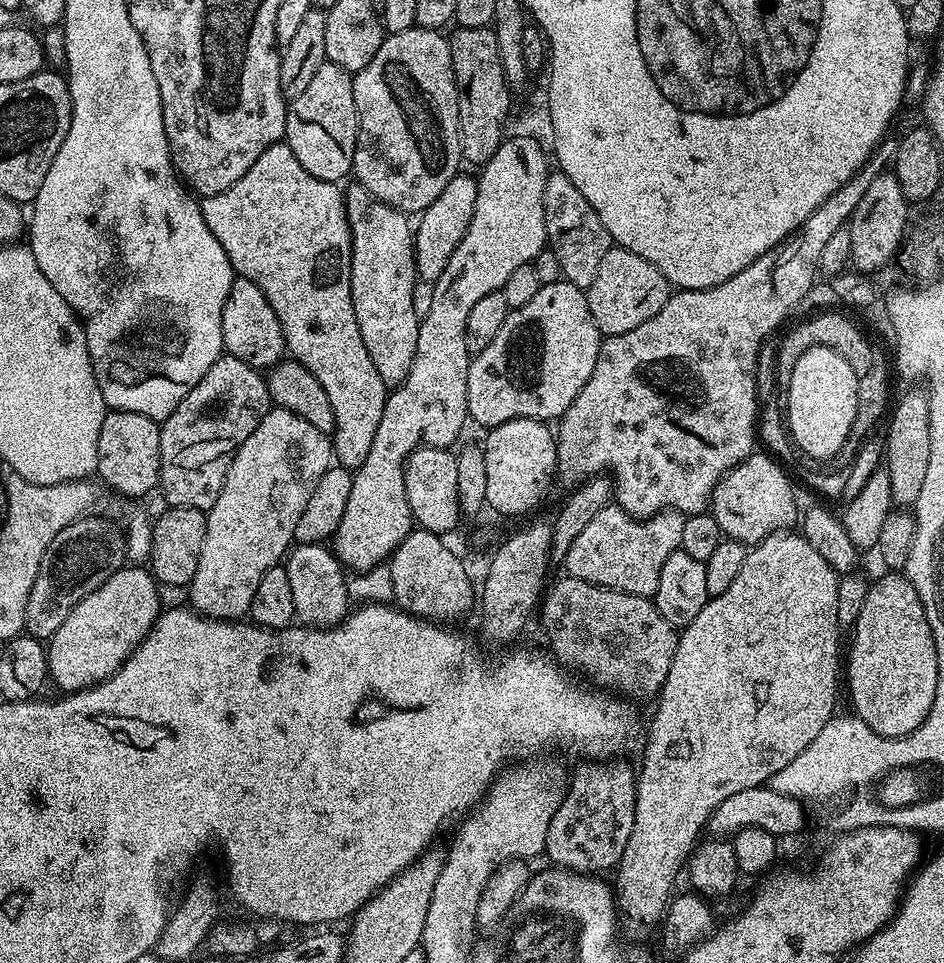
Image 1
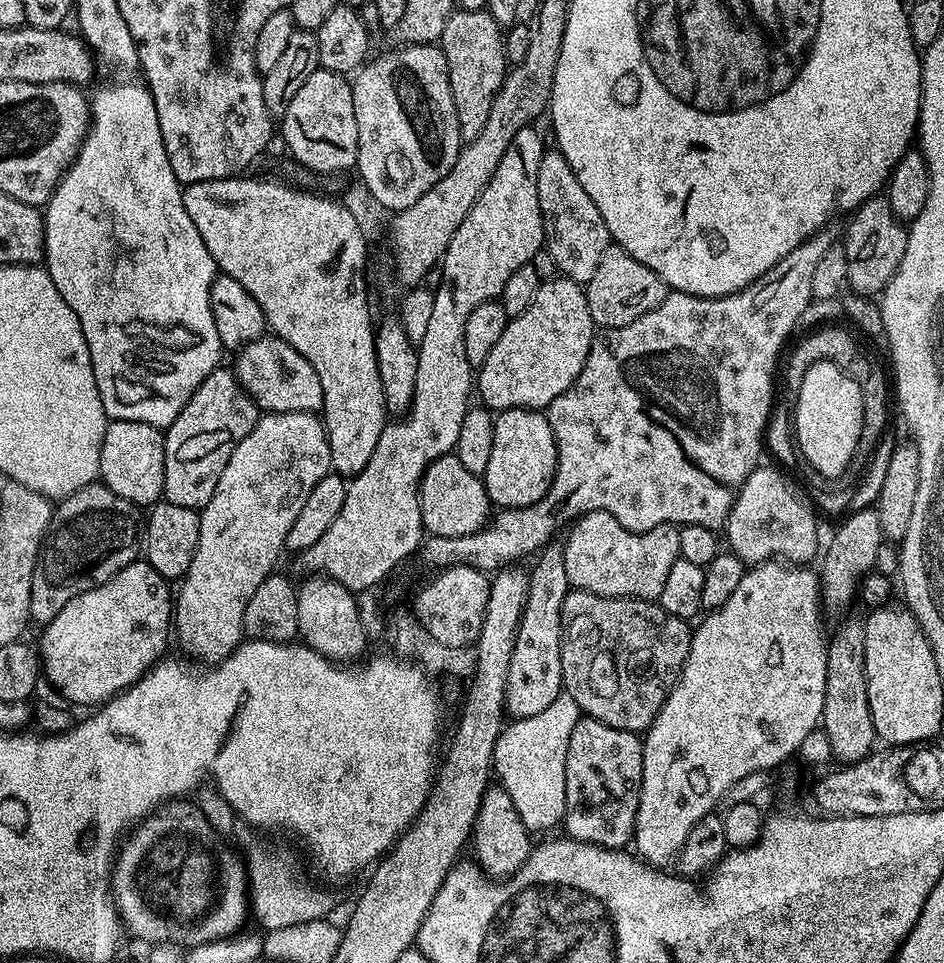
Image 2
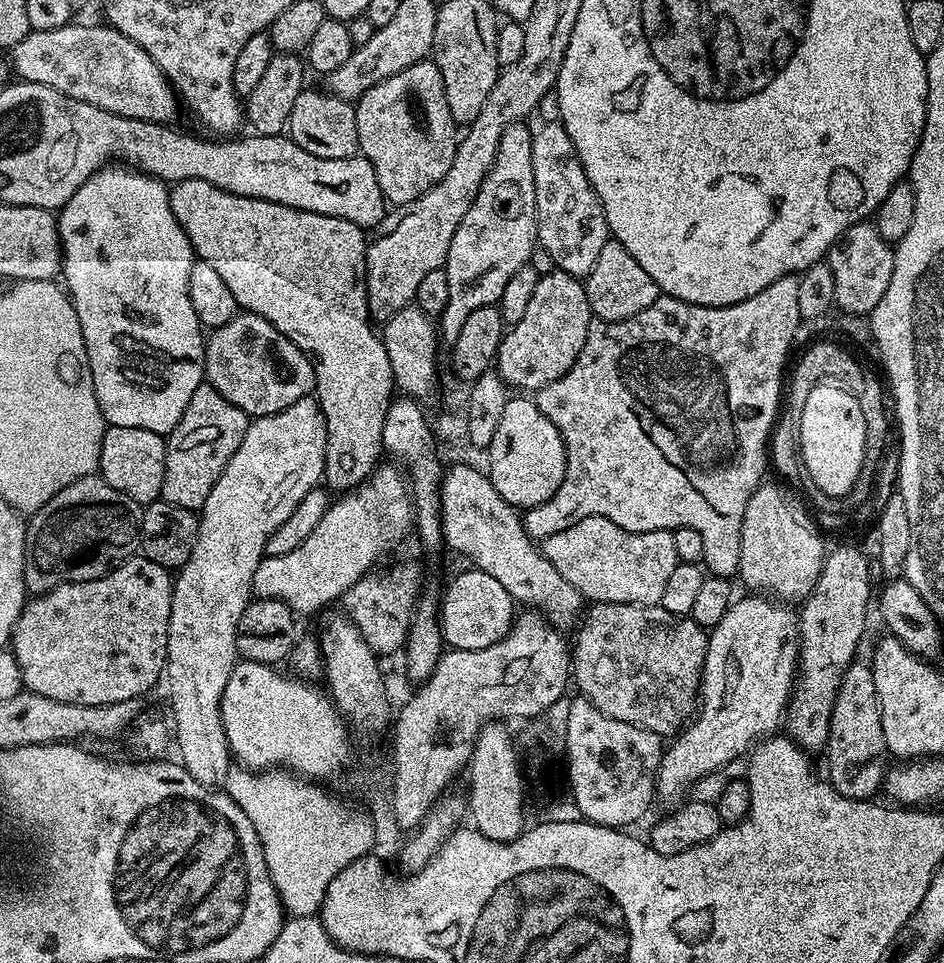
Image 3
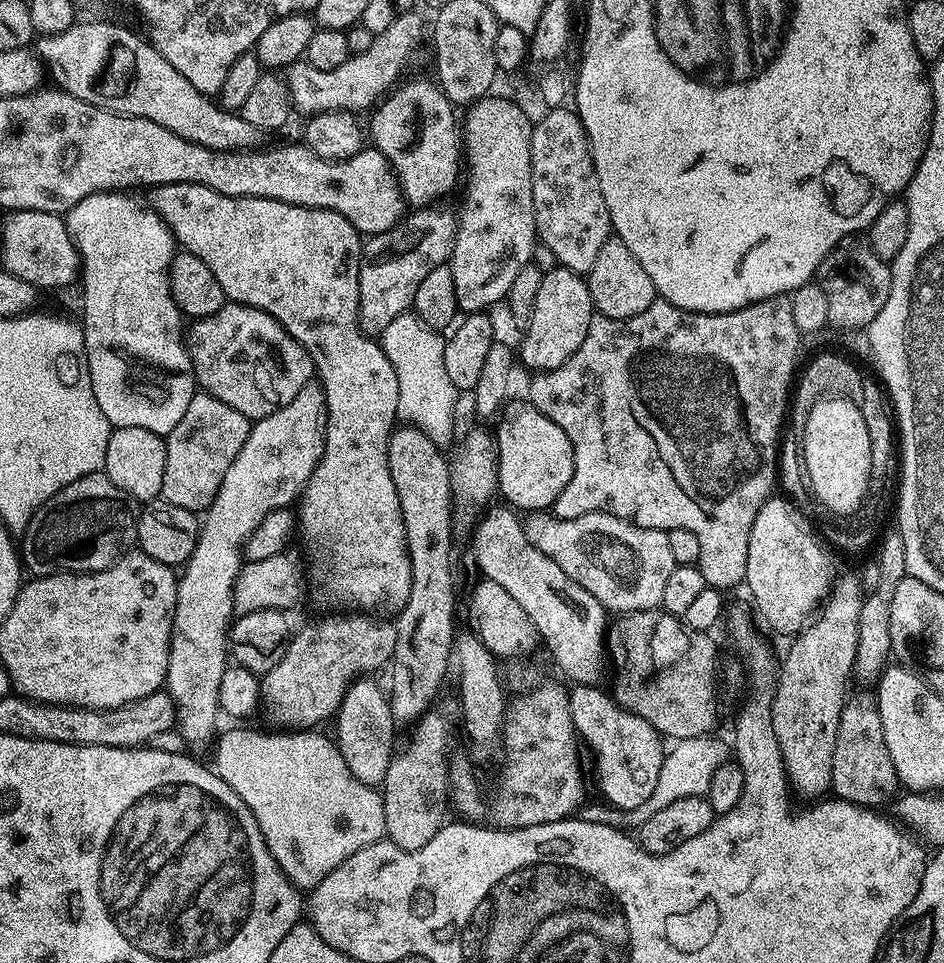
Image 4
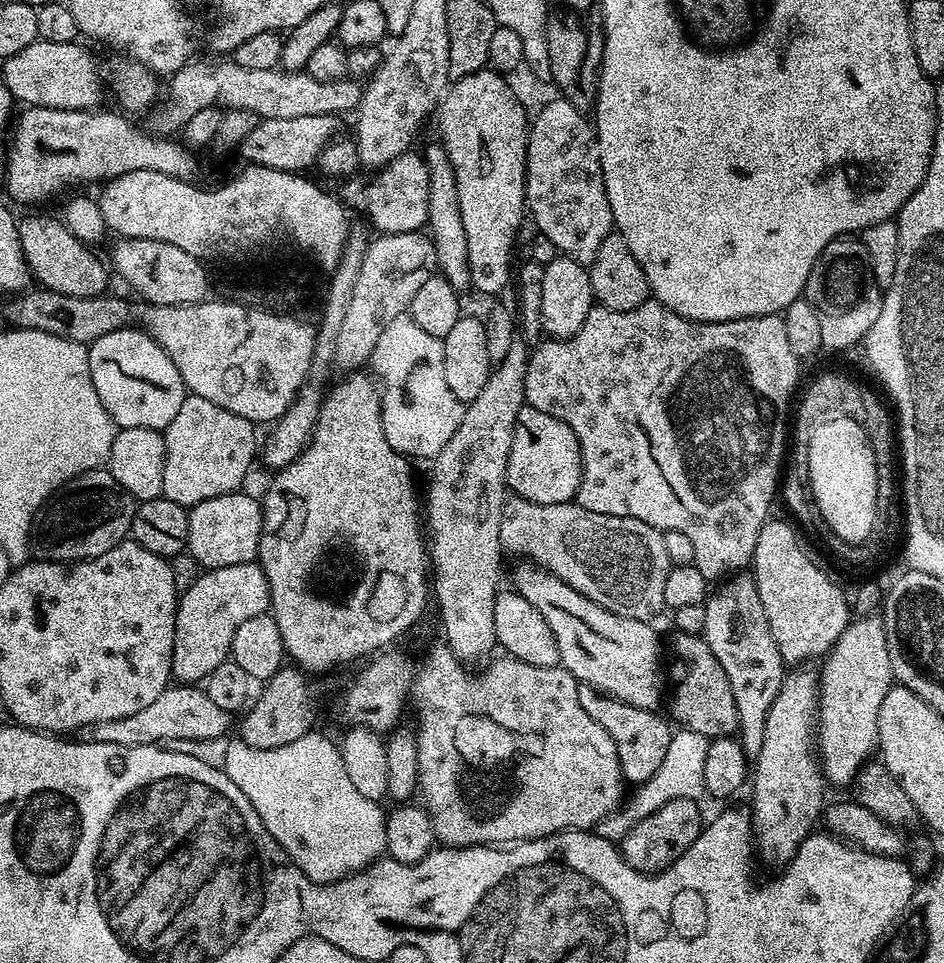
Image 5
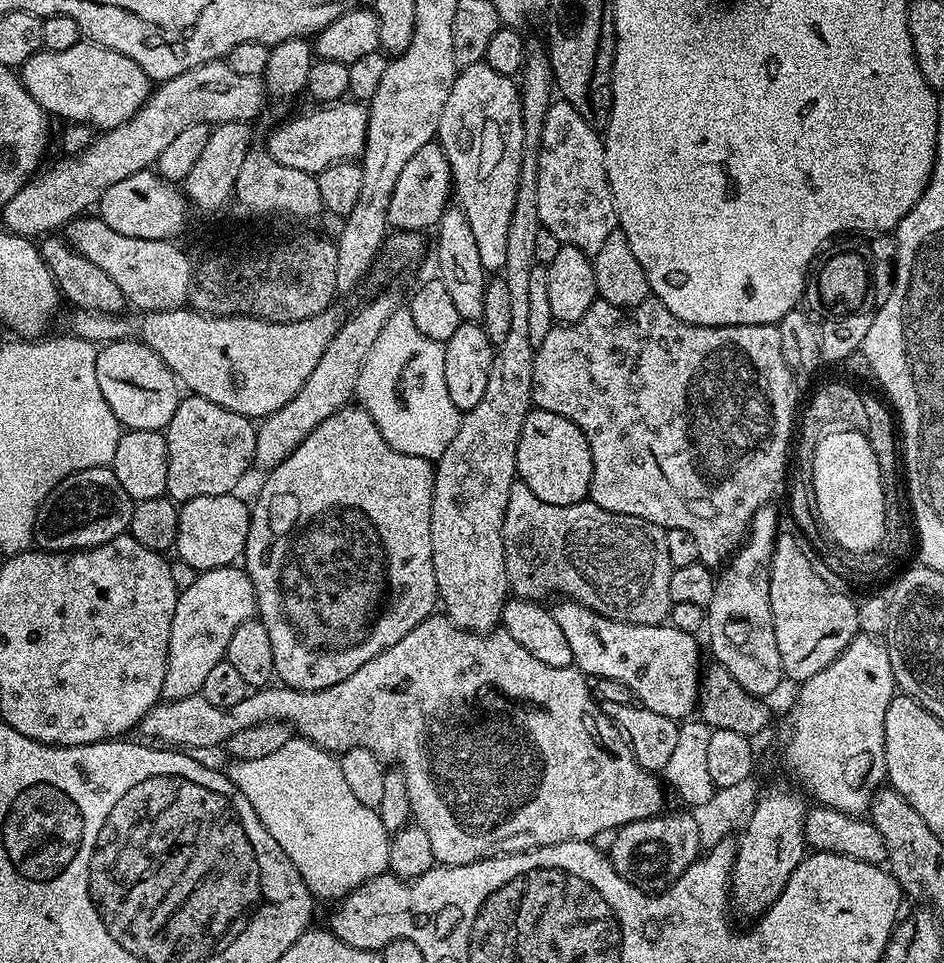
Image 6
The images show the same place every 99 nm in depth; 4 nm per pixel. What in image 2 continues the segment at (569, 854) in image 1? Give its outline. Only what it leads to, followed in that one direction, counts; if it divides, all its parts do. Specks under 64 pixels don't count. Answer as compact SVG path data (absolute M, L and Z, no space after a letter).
M582 718L570 734L570 746L566 750L566 810L564 820L572 823L567 835L581 844L597 844L603 848L623 849L633 839L636 815L642 790L642 756L644 746L641 737L634 732L618 730L600 720Z

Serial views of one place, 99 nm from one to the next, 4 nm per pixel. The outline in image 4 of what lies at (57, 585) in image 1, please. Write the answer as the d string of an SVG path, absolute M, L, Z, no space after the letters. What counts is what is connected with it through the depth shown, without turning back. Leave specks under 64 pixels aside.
M91 472L89 476L78 478L78 482L70 482L58 494L54 494L30 518L26 530L22 533L22 564L32 571L33 577L50 576L53 572L97 572L109 568L113 560L120 559L137 543L136 518L137 501L126 494L126 490L118 490L110 478L100 472Z

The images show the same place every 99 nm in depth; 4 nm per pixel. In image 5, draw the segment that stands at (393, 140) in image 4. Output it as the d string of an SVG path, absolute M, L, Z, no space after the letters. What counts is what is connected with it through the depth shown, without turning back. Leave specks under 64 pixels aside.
M433 142L422 152L431 174L431 206L428 211L427 231L430 233L436 251L436 266L439 275L450 282L452 289L464 294L472 288L470 278L470 250L466 248L466 226L462 226L462 210L458 206L458 186L446 150L439 143Z

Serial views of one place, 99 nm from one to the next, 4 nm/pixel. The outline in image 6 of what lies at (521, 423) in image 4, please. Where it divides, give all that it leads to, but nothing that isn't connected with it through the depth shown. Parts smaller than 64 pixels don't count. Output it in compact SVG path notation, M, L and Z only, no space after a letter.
M536 408L528 413L516 446L515 467L543 504L577 505L589 495L592 481L590 446L572 420Z

